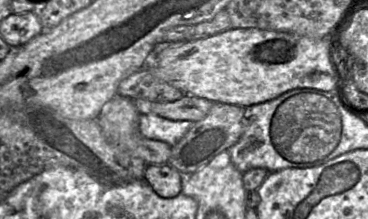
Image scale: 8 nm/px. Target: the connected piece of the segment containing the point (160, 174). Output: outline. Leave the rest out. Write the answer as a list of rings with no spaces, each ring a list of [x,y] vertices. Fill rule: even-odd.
[[[168,163],[162,165],[148,164],[144,180],[157,195],[163,198],[176,197],[181,193],[181,173]]]

